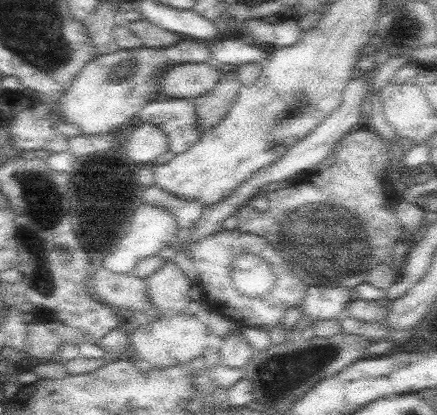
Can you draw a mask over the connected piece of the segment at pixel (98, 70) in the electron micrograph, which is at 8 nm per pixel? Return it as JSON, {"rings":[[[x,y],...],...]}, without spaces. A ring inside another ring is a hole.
{"rings":[[[205,40],[178,41],[178,45],[166,49],[150,49],[146,46],[140,49],[119,49],[114,53],[96,56],[88,62],[74,78],[70,88],[58,98],[56,105],[60,107],[60,113],[66,122],[73,123],[83,135],[104,135],[120,129],[120,125],[126,125],[139,115],[145,105],[161,98],[158,95],[164,98],[197,98],[214,90],[220,76],[220,65],[212,62],[212,50]]]}

